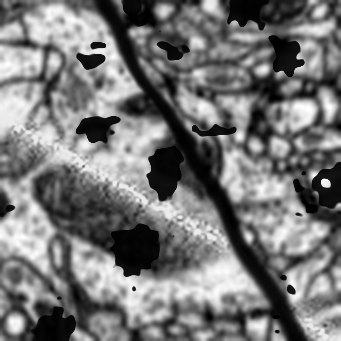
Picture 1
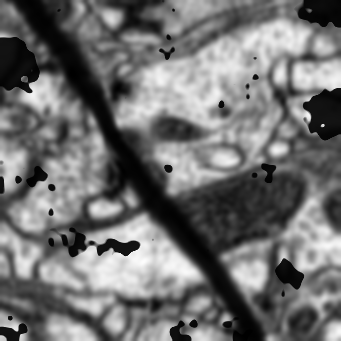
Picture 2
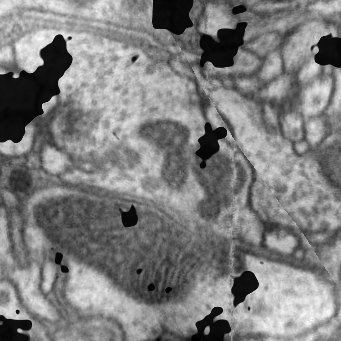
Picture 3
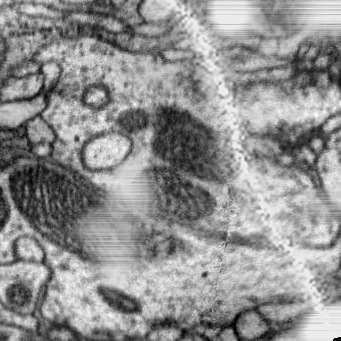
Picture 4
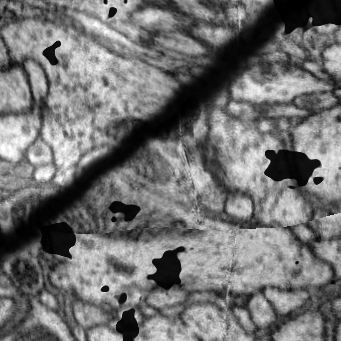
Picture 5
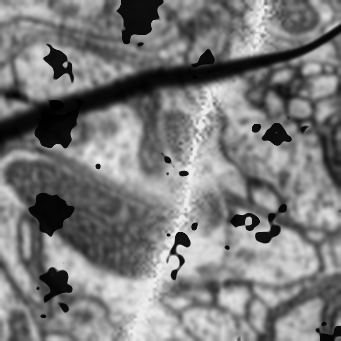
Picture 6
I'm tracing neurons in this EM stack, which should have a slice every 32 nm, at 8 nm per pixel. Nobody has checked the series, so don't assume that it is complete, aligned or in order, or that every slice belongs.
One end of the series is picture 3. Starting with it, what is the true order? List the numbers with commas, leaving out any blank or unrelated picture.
3, 6, 1, 2, 5, 4

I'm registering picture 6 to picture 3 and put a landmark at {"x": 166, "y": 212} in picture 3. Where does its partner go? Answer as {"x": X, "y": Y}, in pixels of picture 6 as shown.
{"x": 139, "y": 200}

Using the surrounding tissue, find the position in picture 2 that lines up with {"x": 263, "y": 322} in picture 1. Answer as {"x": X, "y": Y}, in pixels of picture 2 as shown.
{"x": 133, "y": 311}

